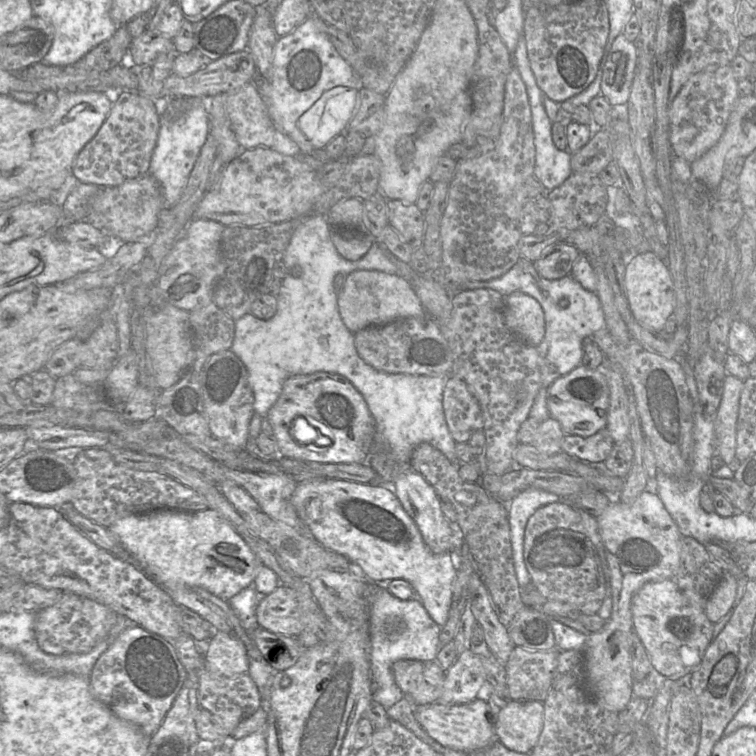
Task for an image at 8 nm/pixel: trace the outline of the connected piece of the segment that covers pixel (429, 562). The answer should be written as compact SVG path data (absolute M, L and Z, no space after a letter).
M342 479L301 482L291 496L291 503L308 533L322 546L347 557L371 582L408 581L429 616L440 627L445 625L457 575L455 554L435 554L429 549L390 486Z

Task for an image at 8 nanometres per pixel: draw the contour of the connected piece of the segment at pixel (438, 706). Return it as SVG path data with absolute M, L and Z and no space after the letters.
M481 696L466 704L434 702L415 706L414 716L432 739L447 748L475 751L484 749L498 740L495 733L494 711Z

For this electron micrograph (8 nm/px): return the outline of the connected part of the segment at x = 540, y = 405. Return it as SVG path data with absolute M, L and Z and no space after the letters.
M516 263L505 274L487 281L469 281L451 291L493 289L504 297L515 292L526 294L541 306L545 320L545 334L536 346L540 355L541 388L530 409L529 417L537 423L550 418L546 405L546 390L558 378L570 373L581 364L584 353L582 340L606 329L604 314L595 293L585 290L570 274L557 280L533 277Z

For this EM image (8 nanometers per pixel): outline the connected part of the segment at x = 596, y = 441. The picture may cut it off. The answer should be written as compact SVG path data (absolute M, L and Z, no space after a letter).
M606 428L589 437L564 435L562 452L587 463L602 463L610 454L614 442Z

